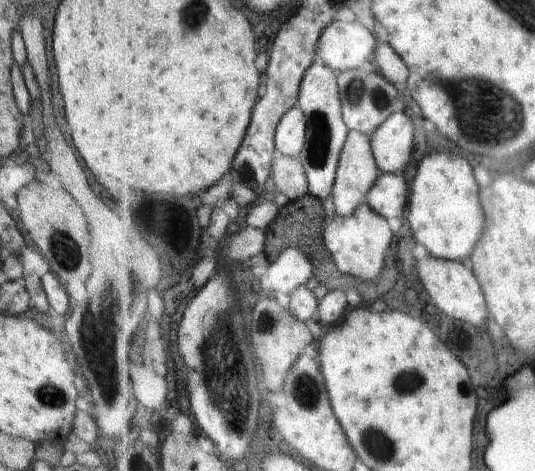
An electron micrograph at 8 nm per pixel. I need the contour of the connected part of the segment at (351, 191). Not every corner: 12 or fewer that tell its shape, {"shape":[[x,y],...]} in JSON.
{"shape":[[351,131],[333,190],[336,213],[354,216],[378,185],[372,137]]}

